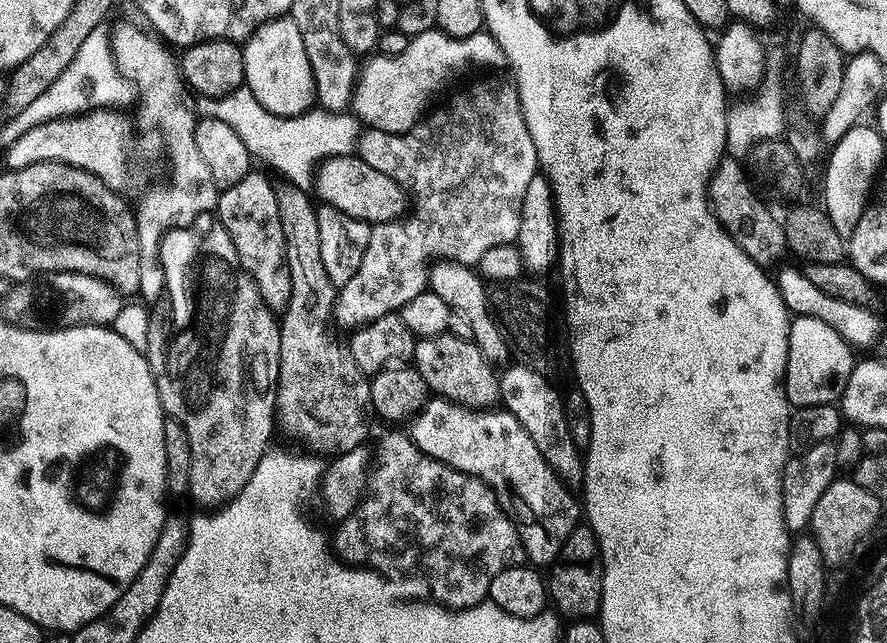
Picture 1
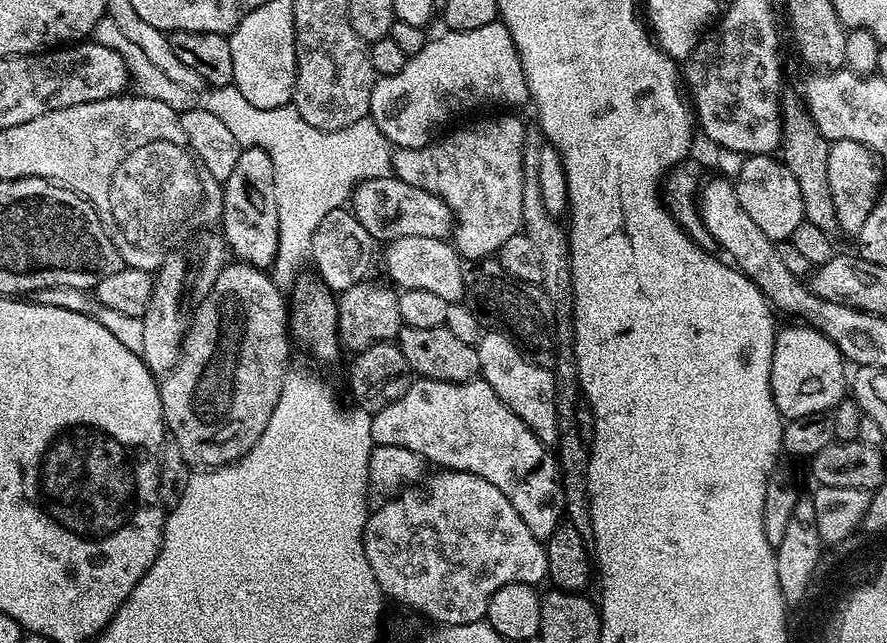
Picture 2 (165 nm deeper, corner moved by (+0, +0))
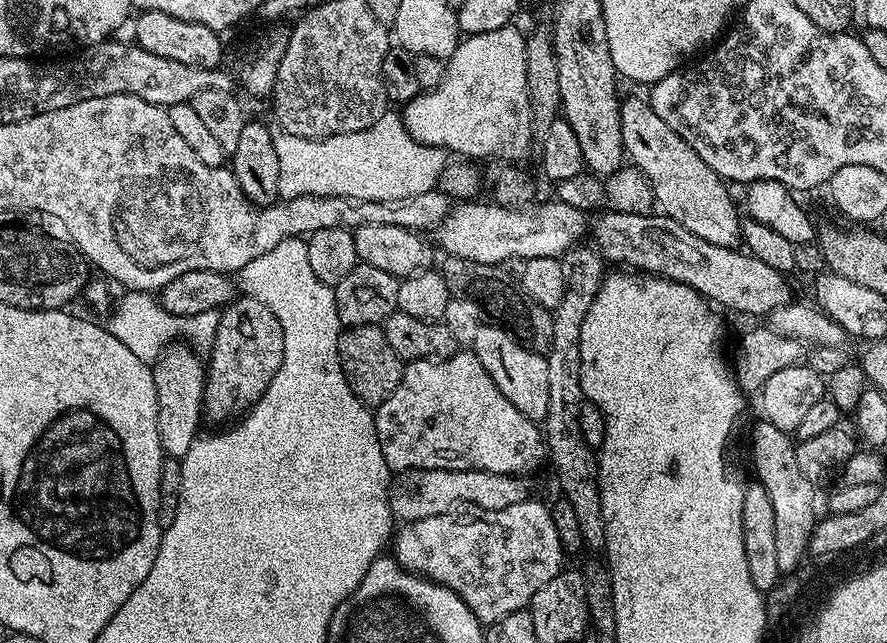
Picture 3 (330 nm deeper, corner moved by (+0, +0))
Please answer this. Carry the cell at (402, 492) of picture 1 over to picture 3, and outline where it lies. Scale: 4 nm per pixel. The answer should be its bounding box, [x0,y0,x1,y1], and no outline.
[391,498,566,625]

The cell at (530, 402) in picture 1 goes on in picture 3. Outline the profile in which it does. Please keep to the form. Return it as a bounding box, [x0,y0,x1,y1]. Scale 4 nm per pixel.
[470,322,550,422]

